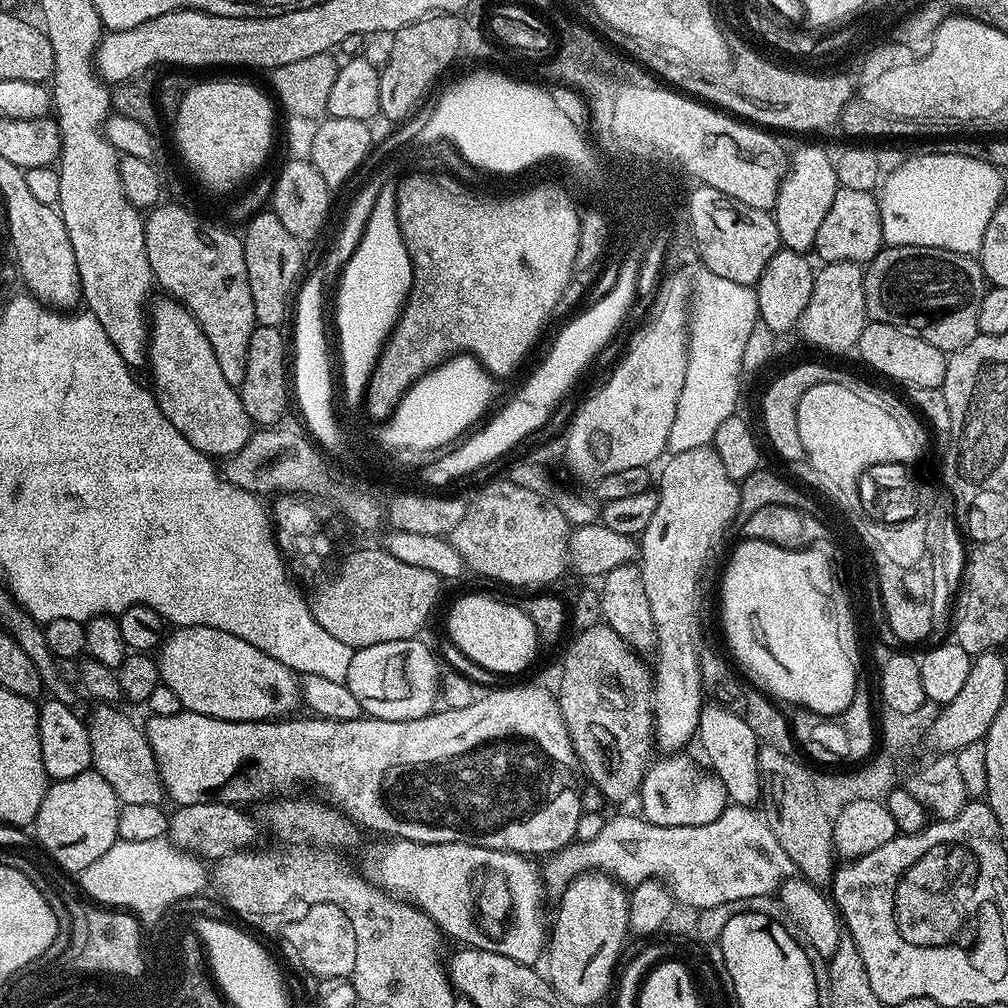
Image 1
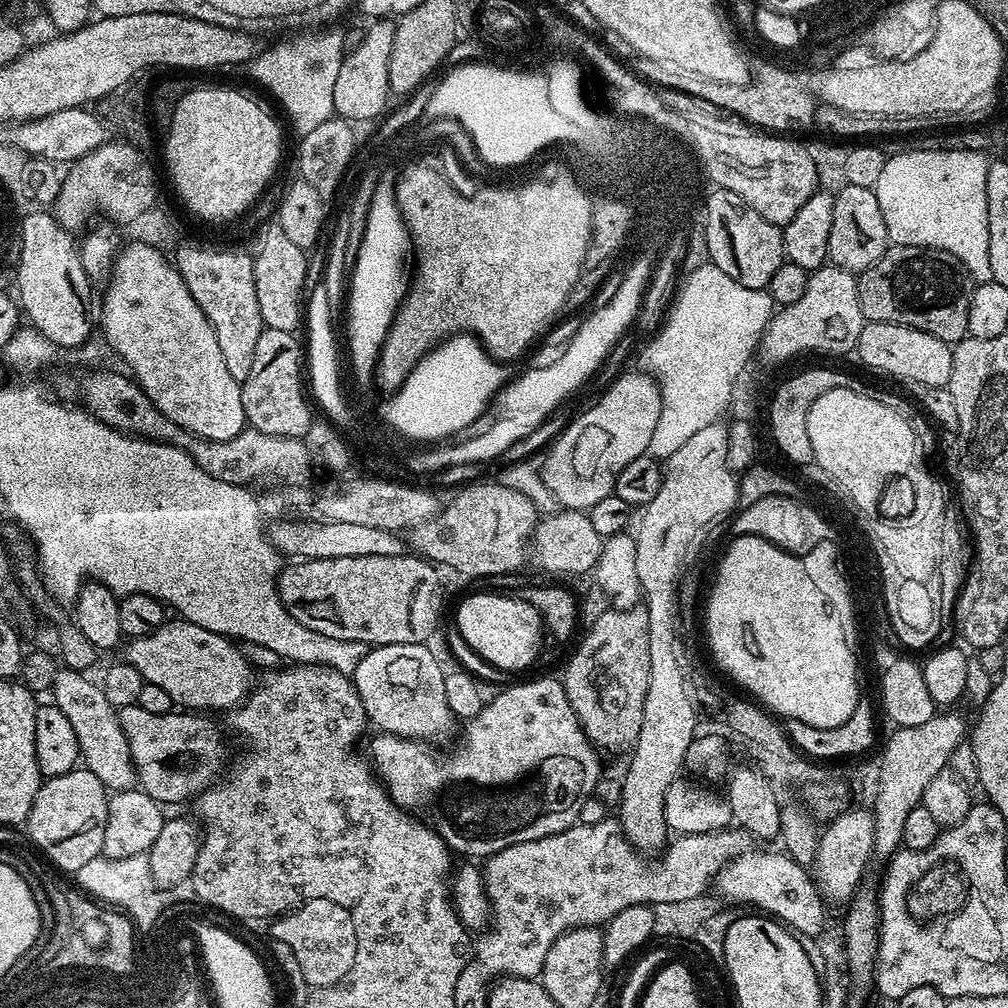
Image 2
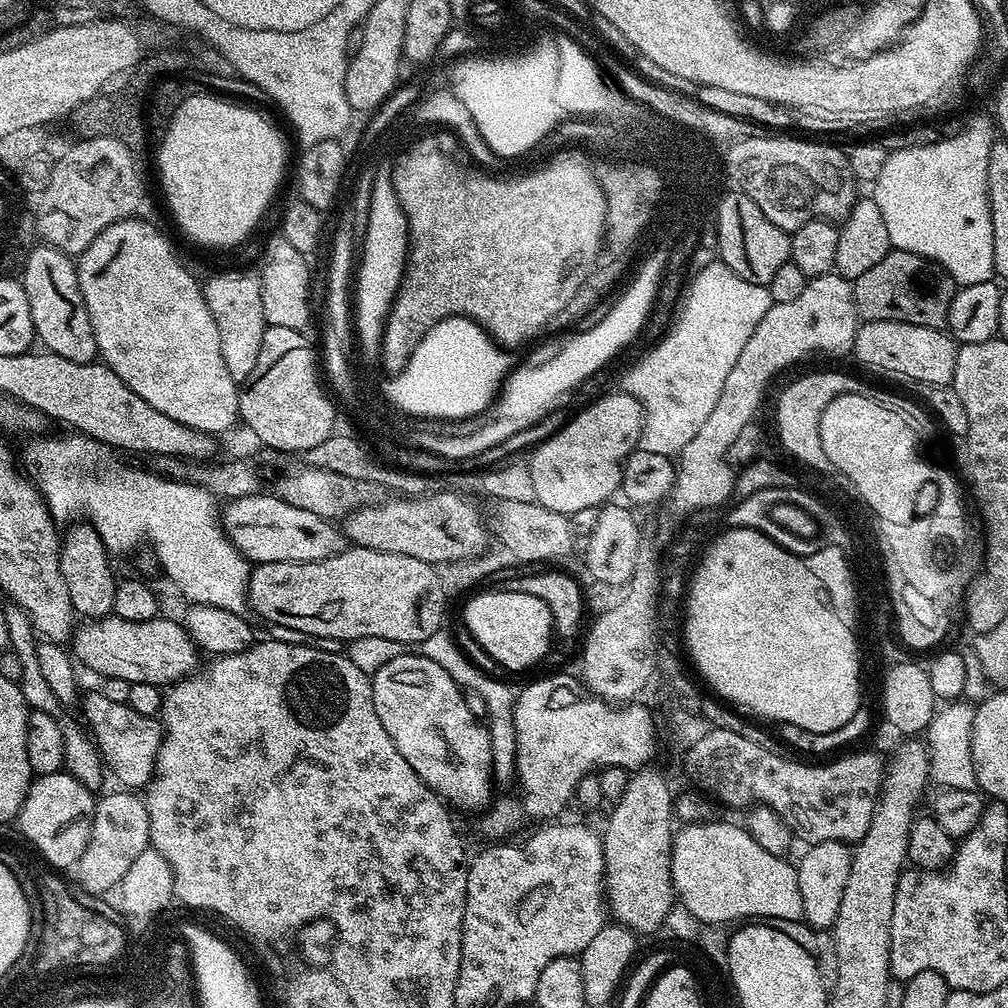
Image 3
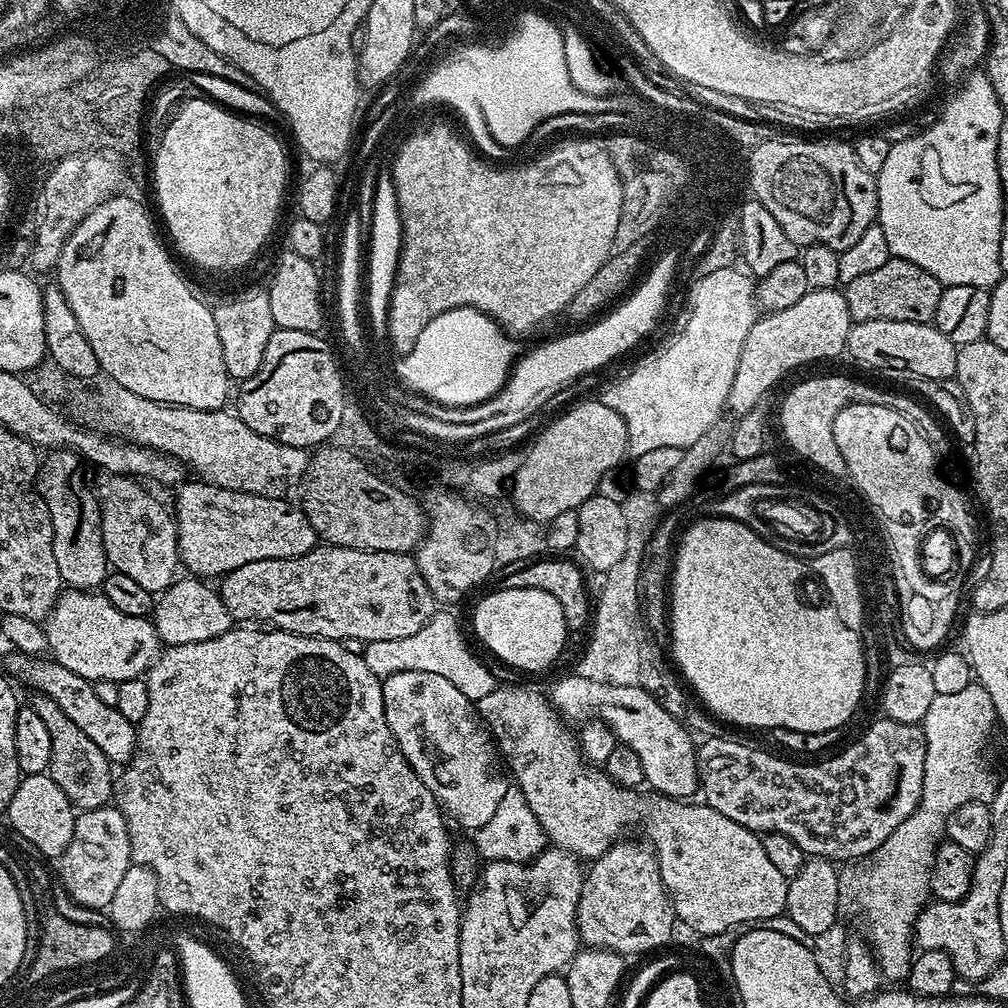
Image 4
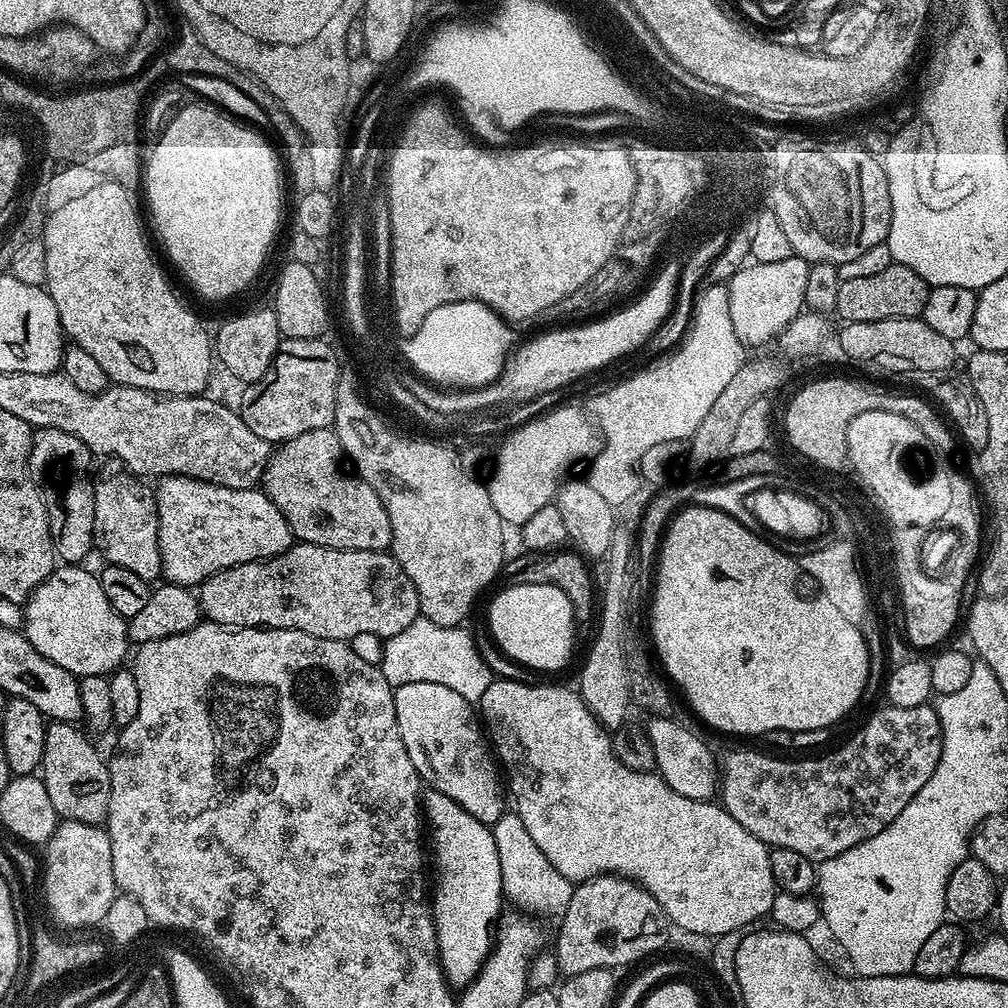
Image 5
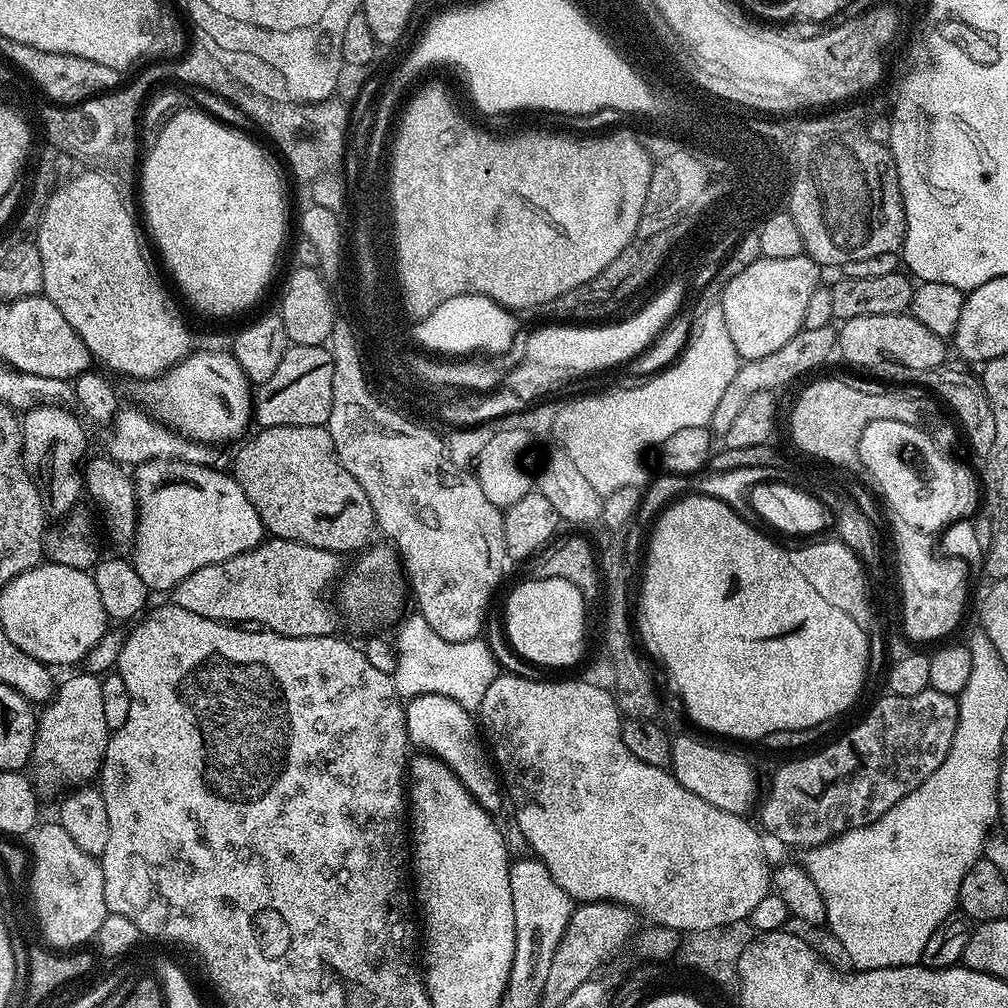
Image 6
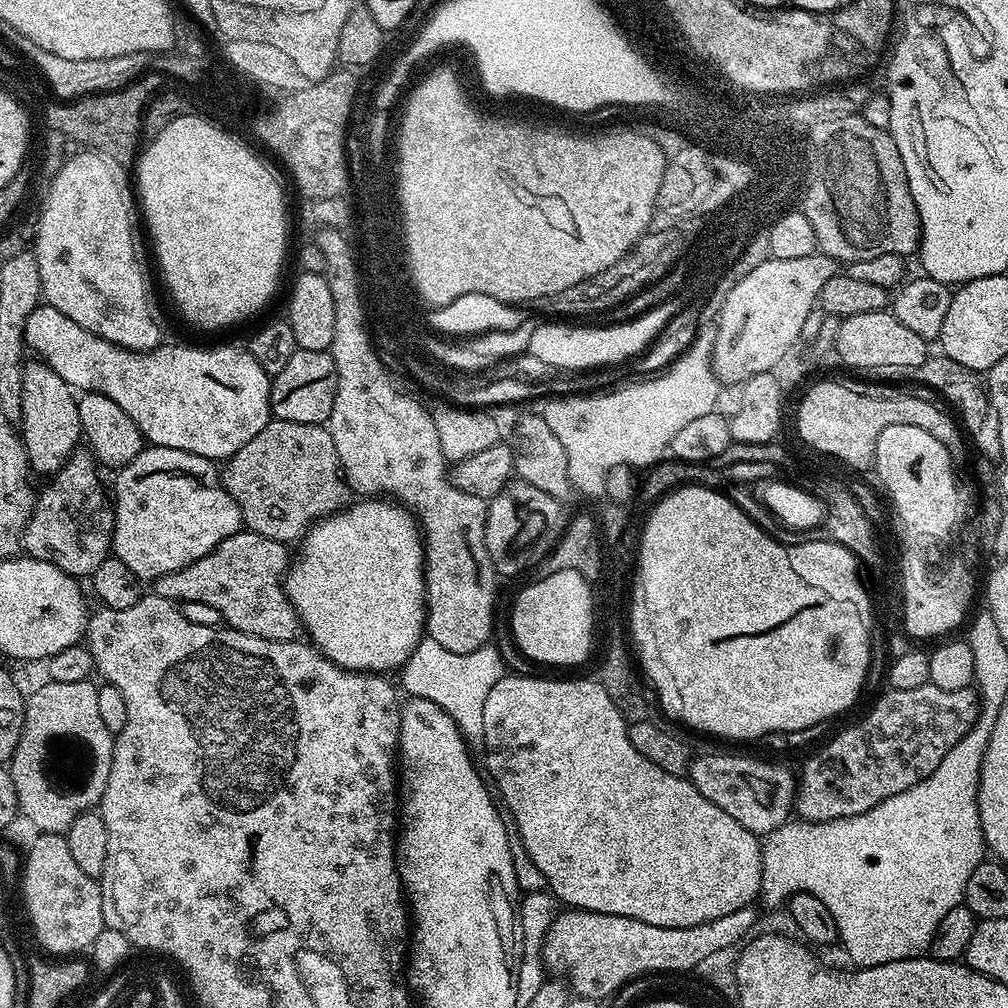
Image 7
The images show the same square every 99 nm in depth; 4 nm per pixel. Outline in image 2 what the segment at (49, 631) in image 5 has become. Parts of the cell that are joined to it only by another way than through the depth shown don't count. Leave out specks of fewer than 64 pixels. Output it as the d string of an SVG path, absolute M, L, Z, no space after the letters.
M183 618L169 619L158 630L129 639L123 645L123 663L134 666L146 684L159 686L170 694L173 705L184 710L228 708L232 710L247 697L254 684L254 667L239 643L214 630L206 630Z

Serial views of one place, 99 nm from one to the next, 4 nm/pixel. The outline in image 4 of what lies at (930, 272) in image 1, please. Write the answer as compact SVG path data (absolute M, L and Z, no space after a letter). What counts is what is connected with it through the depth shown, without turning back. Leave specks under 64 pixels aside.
M892 256L878 270L862 274L854 278L854 282L843 285L842 291L853 322L885 320L930 324L936 319L938 298L942 298L944 289L945 285L940 284L934 274L926 274L922 266Z

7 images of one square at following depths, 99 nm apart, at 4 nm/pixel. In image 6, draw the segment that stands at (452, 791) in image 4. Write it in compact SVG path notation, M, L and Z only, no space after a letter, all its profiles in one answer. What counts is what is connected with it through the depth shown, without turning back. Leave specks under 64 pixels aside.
M422 694L407 701L404 721L409 741L415 747L417 744L420 747L417 749L423 750L427 755L441 760L487 812L496 814L503 804L505 807L506 796L502 791L501 777L482 743L477 721L469 709L440 694Z

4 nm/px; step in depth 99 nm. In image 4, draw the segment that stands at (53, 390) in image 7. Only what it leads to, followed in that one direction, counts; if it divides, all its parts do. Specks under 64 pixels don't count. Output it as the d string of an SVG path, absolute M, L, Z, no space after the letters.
M53 448L45 456L38 468L38 487L54 526L54 559L58 561L60 579L68 588L99 589L110 565L102 542L100 501L88 485L85 461L69 448Z

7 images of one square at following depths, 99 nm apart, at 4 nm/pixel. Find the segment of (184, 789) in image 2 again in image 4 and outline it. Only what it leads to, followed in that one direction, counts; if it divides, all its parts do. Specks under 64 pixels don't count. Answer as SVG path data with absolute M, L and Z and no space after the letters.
M15 650L9 653L6 672L17 685L25 684L26 687L33 688L33 693L54 698L60 709L98 745L98 750L102 750L102 754L106 754L106 758L114 766L123 766L132 759L136 752L137 725L126 722L126 718L118 714L116 707L106 706L106 702L102 702L102 698L94 694L93 681L82 678L82 674L74 674L74 670L66 670L66 666L51 658L28 656Z

